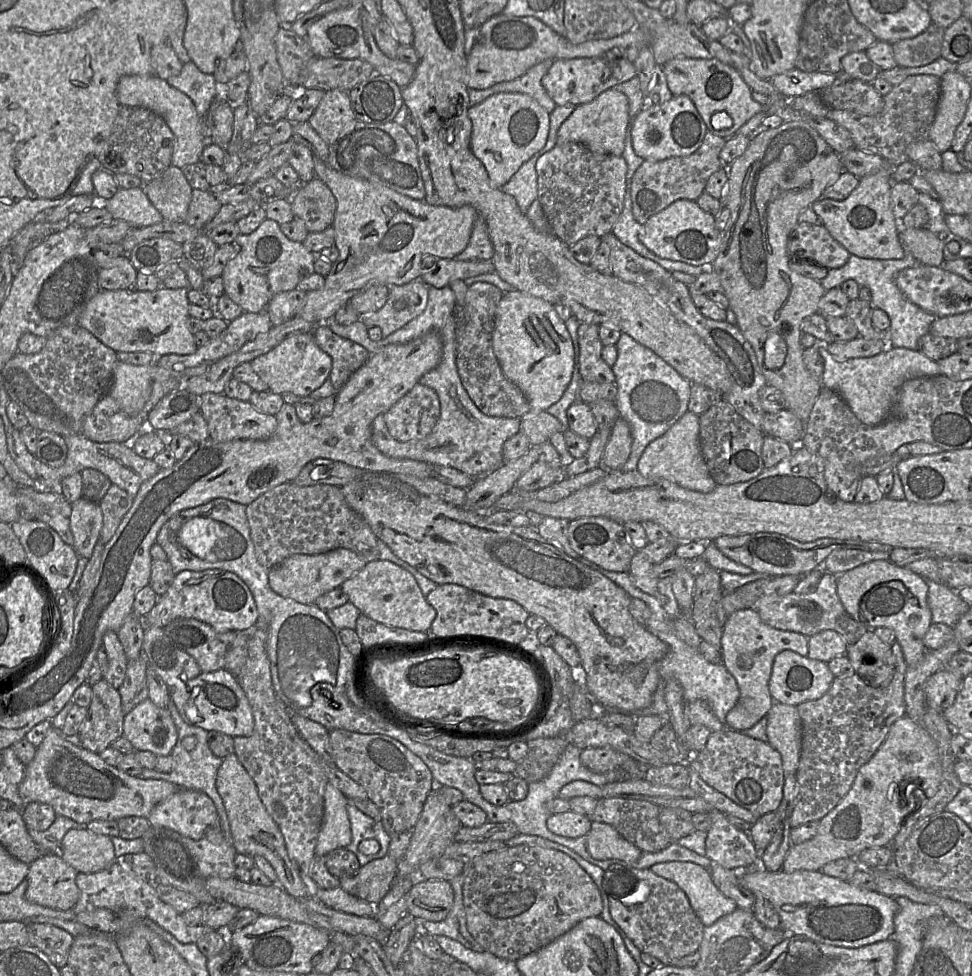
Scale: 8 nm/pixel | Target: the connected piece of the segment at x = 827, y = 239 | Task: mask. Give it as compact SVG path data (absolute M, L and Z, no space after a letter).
M798 223L792 230L788 238L788 254L792 261L798 258L827 269L844 266L850 257L847 249L837 242L823 225L810 223Z

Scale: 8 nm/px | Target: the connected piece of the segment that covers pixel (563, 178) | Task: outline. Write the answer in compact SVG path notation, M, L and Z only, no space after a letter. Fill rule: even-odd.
M576 142L556 145L536 161L537 199L548 221L550 231L570 246L586 236L601 238L610 232L623 208L626 191L627 164L622 156L596 154Z

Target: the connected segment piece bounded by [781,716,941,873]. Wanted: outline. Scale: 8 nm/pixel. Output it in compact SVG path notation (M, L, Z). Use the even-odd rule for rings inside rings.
M908 716L896 720L877 752L858 770L855 781L846 796L819 821L816 835L801 844L791 845L781 870L786 873L797 870L820 871L825 864L831 861L840 858L856 858L865 849L889 846L904 820L919 807L921 801L930 799L937 793L940 782L941 764L935 741L924 727ZM913 780L919 785L919 789L916 789L917 803L914 804L911 798L909 805L905 805L904 792L901 794L899 785Z

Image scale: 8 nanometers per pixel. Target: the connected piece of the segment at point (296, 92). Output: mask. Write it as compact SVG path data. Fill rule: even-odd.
M286 86L284 95L290 96L292 102L286 113L290 123L307 122L316 110L325 91L320 89L305 89L304 87Z

